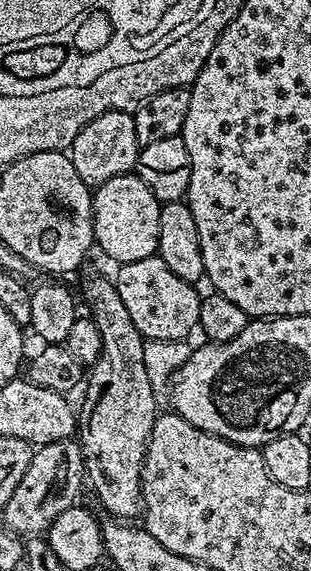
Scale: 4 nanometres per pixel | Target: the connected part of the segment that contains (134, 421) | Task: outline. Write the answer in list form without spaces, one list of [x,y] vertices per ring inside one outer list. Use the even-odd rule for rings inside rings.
[[[91,278],[83,286],[83,296],[91,305],[89,317],[97,324],[97,332],[101,332],[99,359],[86,375],[87,395],[83,398],[83,407],[80,405],[77,410],[77,441],[83,447],[85,478],[90,489],[91,486],[95,489],[100,504],[111,513],[108,515],[112,519],[135,520],[140,517],[143,509],[143,461],[157,417],[157,393],[150,386],[148,373],[145,372],[145,339],[141,332],[137,332],[137,324],[133,324],[133,319],[129,317],[114,281]]]

